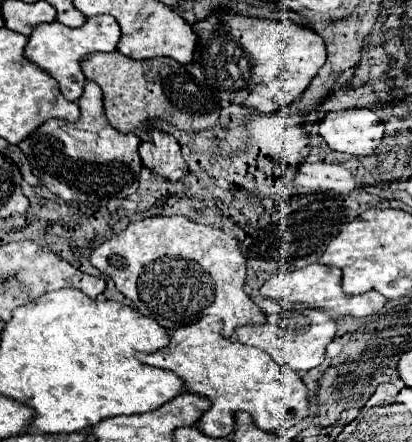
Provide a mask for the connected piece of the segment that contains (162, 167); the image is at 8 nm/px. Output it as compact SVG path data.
M153 128L149 142L139 144L143 166L161 174L167 180L181 180L189 170L181 156L181 146L171 134Z

